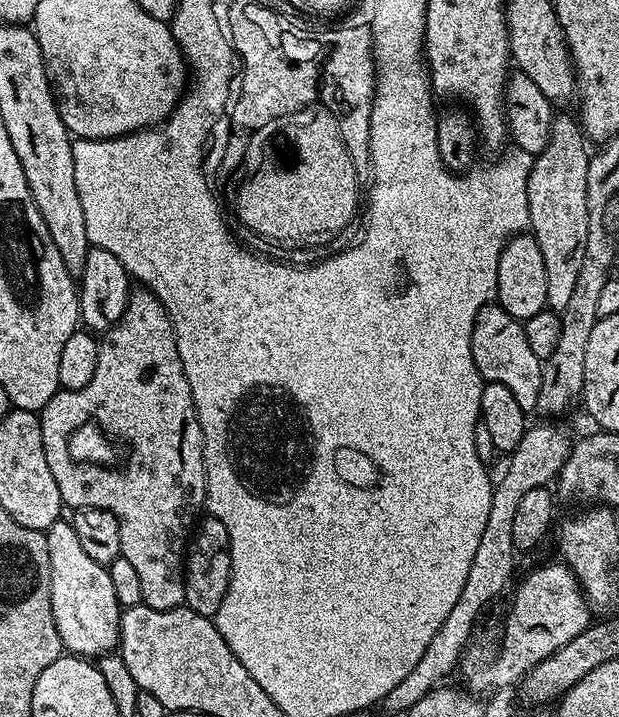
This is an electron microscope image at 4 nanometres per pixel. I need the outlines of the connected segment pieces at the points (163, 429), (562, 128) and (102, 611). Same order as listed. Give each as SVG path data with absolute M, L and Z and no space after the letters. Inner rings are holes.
M143 286L137 287L128 297L125 312L120 320L107 330L106 337L108 340L99 341L94 378L88 383L92 402L90 414L94 414L100 424L114 436L124 436L124 440L112 440L108 444L108 452L100 454L100 464L104 464L104 468L100 468L100 474L96 472L90 474L90 478L84 478L74 468L62 470L60 466L64 466L66 460L62 460L60 464L60 456L54 458L54 452L60 448L60 444L64 444L64 434L68 434L76 426L76 422L70 426L68 406L64 412L66 418L64 422L60 422L58 398L50 398L50 402L46 402L46 406L38 413L42 446L46 454L50 454L46 456L50 474L58 472L54 474L54 482L58 482L58 494L67 507L69 504L69 509L101 508L110 510L110 514L116 516L120 523L120 555L124 556L126 562L130 562L130 566L134 566L138 573L138 582L142 584L141 601L150 609L165 612L184 604L184 557L194 525L206 504L202 426L198 422L194 398L190 394L190 382L186 382L172 323L168 312L154 293Z
M557 115L552 121L548 145L532 161L528 175L528 205L530 206L530 235L542 250L546 262L547 307L553 312L563 312L570 303L578 270L586 250L586 230L590 230L590 214L586 206L586 170L590 159L589 149L584 149L586 137L577 121Z
M67 519L56 520L47 528L46 535L50 550L50 594L54 610L54 626L58 626L61 645L74 656L99 658L109 655L120 643L122 609L114 594L114 586L110 582L107 567L94 562L94 558L90 558L90 554L86 554L86 550L82 550L82 542L78 542L78 534Z

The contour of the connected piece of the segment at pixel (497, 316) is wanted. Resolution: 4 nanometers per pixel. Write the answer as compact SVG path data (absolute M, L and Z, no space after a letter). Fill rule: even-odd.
M489 302L478 310L472 331L472 357L474 366L478 366L478 374L485 382L506 386L524 413L531 413L536 408L538 394L542 390L543 363L534 350L530 350L523 323L506 314L499 303Z

